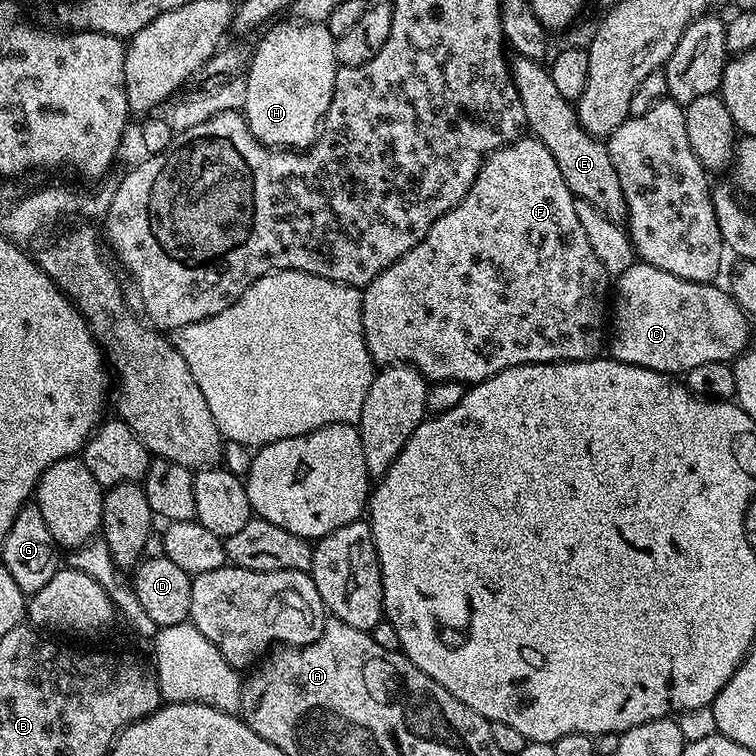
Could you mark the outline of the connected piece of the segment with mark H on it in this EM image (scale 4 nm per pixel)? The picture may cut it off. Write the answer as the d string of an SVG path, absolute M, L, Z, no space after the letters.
M295 18L289 21L289 24L273 23L257 42L256 49L251 49L250 63L243 77L246 102L242 115L252 137L268 147L307 150L320 135L320 125L334 94L338 67L336 37L330 34L327 24L306 24Z

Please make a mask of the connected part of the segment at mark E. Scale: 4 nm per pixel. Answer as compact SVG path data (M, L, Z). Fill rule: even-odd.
M516 56L511 61L510 71L515 90L522 99L527 129L550 150L572 195L594 206L611 221L625 221L628 203L625 202L617 170L610 161L608 147L601 139L589 135L581 126L573 103L559 93L551 71L543 63L524 56Z

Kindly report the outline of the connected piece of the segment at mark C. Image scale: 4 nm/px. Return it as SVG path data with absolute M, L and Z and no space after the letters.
M635 261L617 275L612 288L609 355L628 365L675 376L703 363L735 361L751 345L752 322L731 293L717 286L690 282L644 261Z

